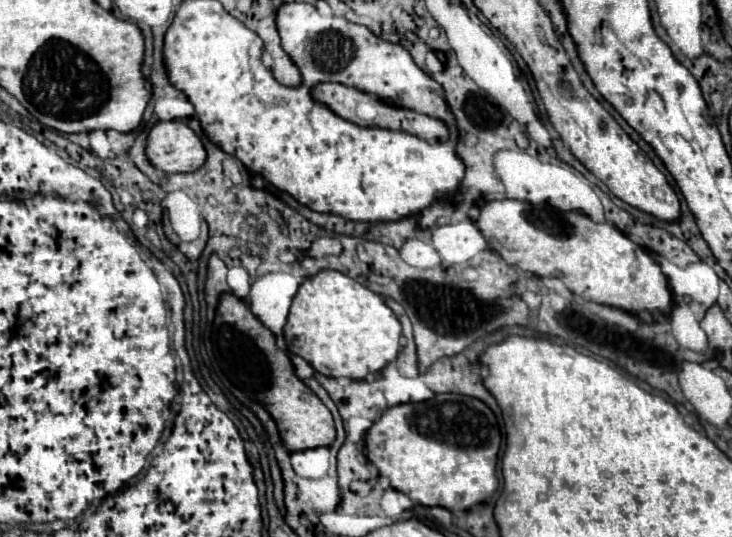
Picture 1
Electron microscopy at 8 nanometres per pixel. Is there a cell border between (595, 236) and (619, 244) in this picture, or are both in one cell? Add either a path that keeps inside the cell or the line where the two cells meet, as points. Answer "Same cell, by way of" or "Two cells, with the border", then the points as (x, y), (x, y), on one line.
Same cell, by way of (608, 240)

